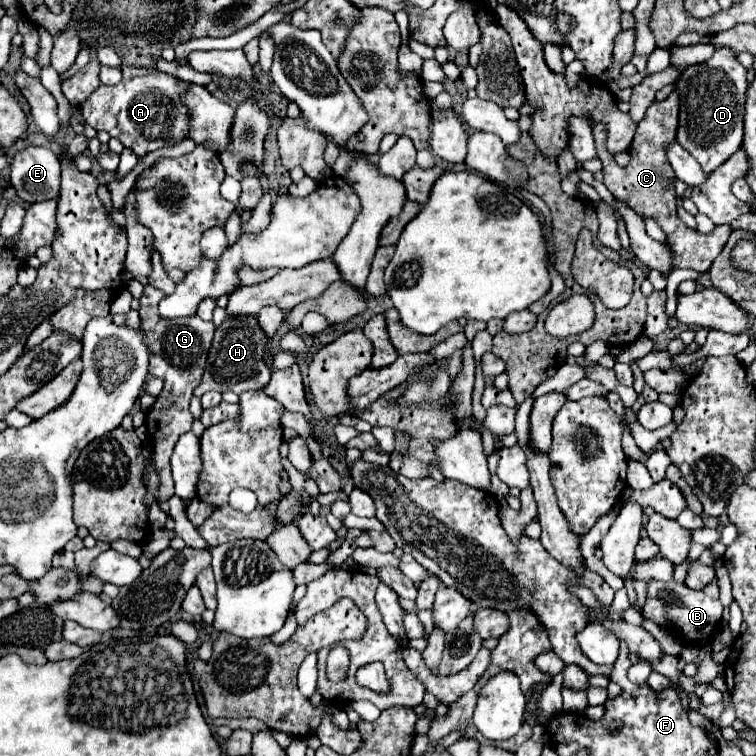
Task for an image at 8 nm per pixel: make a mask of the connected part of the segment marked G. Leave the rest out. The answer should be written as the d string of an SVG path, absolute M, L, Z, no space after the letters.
M147 285L141 297L139 315L141 315L141 329L145 333L143 343L149 347L149 375L163 379L163 389L157 395L157 401L153 403L147 415L147 429L153 445L153 467L159 475L159 487L155 497L169 499L173 497L169 459L179 435L185 431L191 431L193 415L189 411L189 401L193 397L193 389L201 383L201 377L205 373L207 353L211 349L215 327L211 321L203 321L197 315L193 315L191 319L163 319L157 309L163 297L165 295L159 289Z

